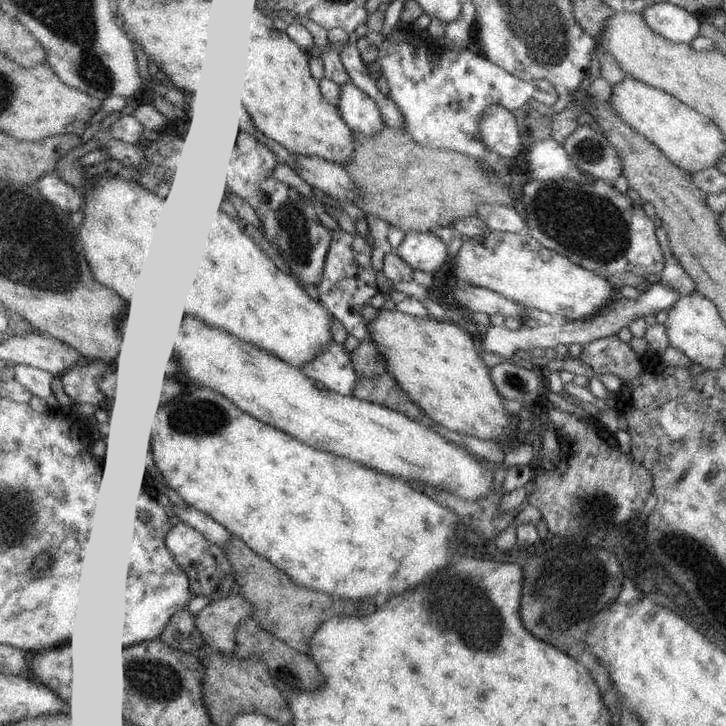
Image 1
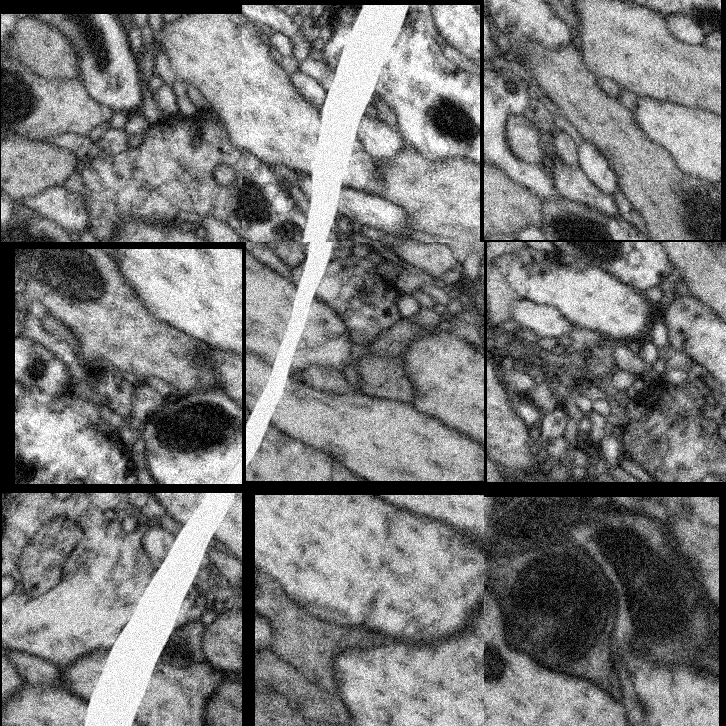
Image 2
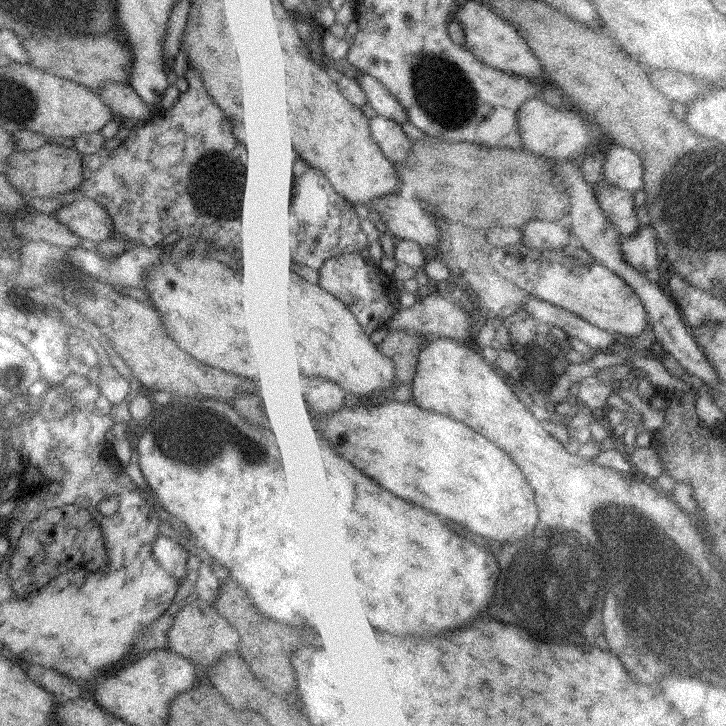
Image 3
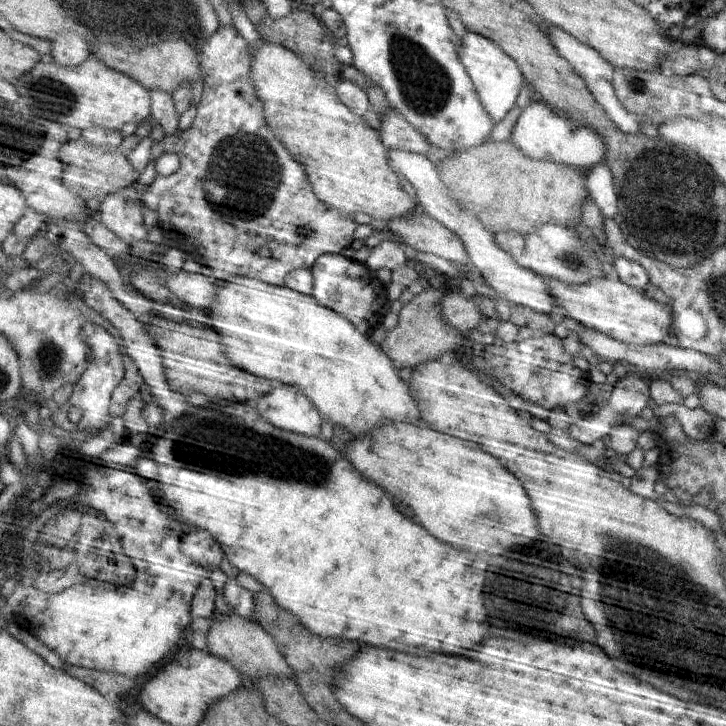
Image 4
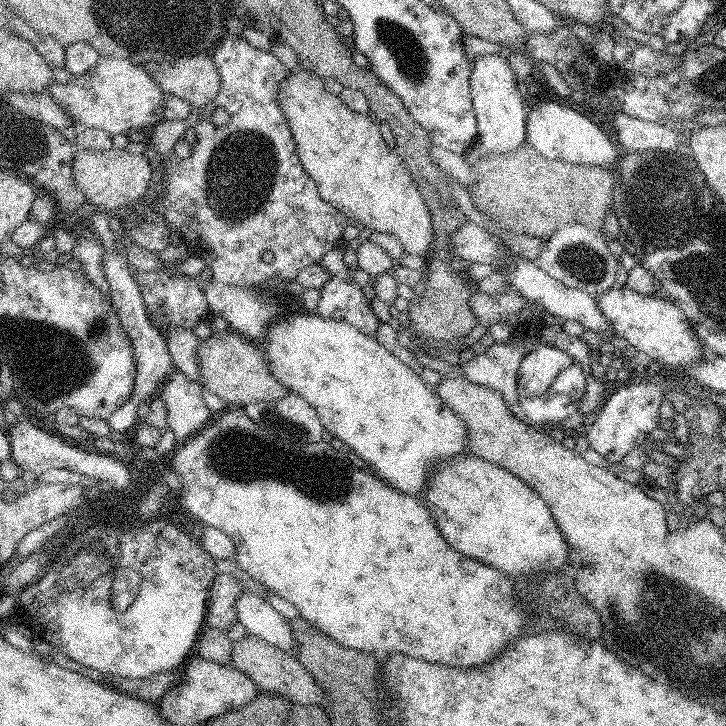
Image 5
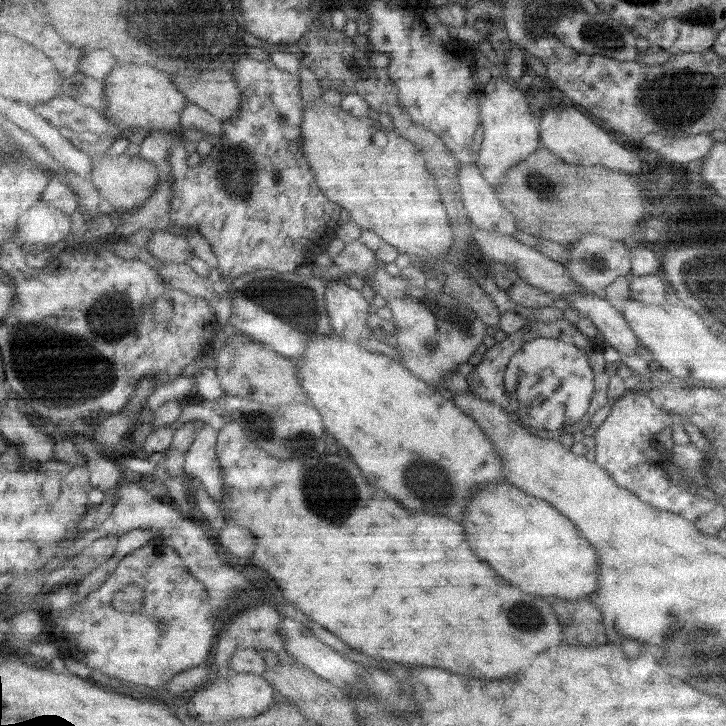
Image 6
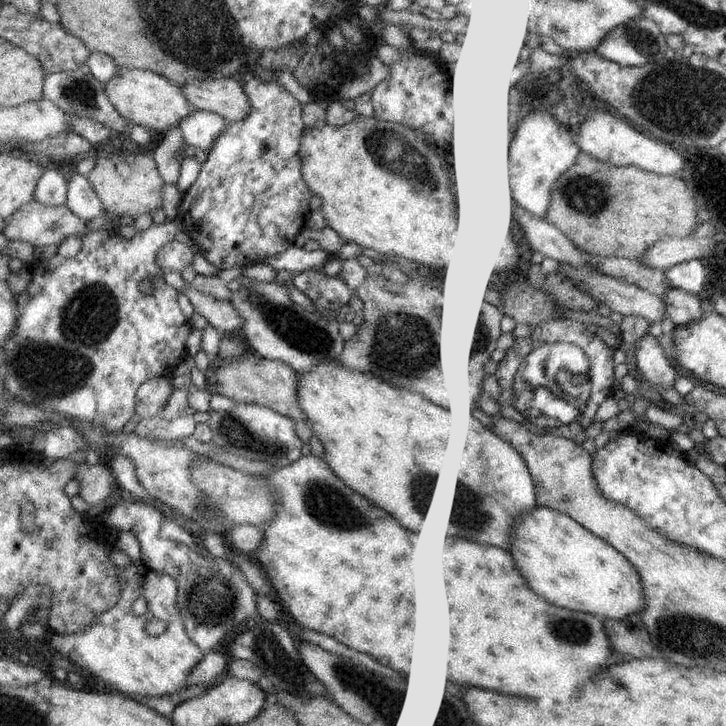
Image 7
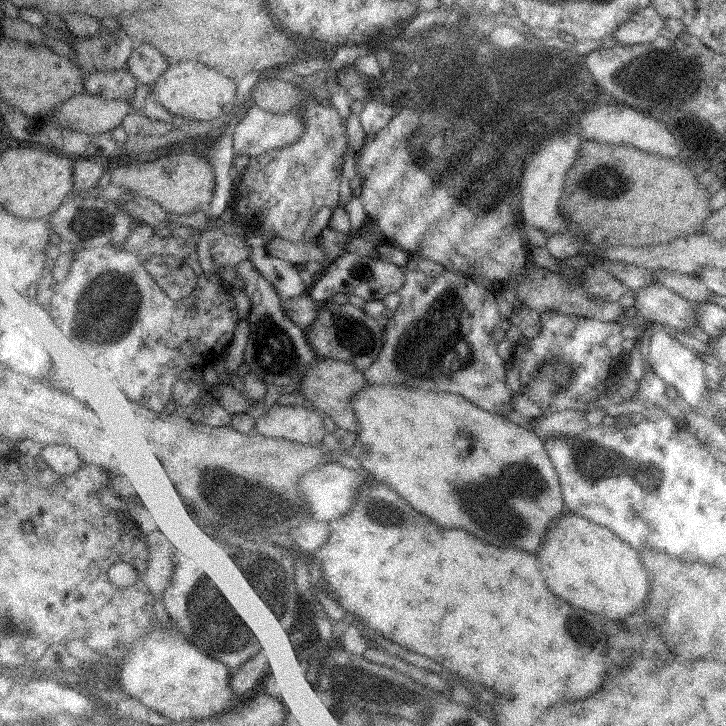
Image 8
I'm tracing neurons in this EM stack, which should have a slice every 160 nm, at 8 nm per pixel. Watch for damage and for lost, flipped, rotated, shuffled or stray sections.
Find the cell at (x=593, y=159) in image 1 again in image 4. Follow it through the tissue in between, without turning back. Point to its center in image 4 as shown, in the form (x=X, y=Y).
(x=602, y=186)

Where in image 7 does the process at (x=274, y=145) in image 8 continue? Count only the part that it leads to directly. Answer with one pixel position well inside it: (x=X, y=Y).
(x=202, y=130)

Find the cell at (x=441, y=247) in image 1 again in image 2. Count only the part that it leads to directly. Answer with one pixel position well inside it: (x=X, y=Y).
(x=434, y=257)

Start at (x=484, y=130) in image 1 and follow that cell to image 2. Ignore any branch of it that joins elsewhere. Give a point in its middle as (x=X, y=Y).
(x=525, y=138)

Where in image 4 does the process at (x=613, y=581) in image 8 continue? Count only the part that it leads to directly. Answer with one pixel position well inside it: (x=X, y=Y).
(x=463, y=494)

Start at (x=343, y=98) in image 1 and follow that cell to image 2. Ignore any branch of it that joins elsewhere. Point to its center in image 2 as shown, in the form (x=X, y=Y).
(x=381, y=140)

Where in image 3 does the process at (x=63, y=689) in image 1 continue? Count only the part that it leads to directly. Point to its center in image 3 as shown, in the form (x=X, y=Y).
(x=141, y=695)

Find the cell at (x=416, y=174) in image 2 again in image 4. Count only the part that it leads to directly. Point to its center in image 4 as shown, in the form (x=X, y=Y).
(x=509, y=192)

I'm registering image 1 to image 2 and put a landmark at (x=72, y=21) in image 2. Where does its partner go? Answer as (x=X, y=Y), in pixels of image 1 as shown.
(x=62, y=12)

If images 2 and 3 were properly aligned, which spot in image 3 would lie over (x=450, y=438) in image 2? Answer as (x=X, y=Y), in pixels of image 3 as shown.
(x=450, y=433)

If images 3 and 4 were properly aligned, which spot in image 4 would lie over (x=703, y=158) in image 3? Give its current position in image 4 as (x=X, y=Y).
(x=664, y=165)

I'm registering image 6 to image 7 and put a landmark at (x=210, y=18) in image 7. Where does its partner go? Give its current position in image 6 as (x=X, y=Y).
(x=228, y=20)

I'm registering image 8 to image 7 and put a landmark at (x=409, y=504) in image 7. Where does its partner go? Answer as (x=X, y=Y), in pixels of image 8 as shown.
(x=436, y=494)

